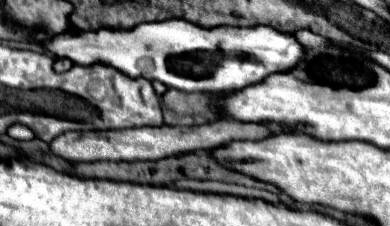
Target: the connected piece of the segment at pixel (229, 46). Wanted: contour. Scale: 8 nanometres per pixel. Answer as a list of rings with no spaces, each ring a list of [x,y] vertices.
[[[182,18],[162,20],[162,22],[144,22],[130,30],[110,30],[102,28],[96,32],[62,32],[54,38],[42,42],[42,46],[52,52],[56,58],[70,58],[76,64],[94,64],[104,62],[112,64],[116,70],[132,76],[132,78],[148,78],[148,80],[160,80],[168,88],[184,90],[184,92],[236,92],[252,84],[260,84],[264,78],[278,74],[278,72],[290,72],[296,68],[304,56],[306,48],[294,38],[294,34],[280,32],[272,26],[252,26],[252,28],[238,28],[238,26],[216,26],[216,28],[202,28],[198,24],[192,24]]]

